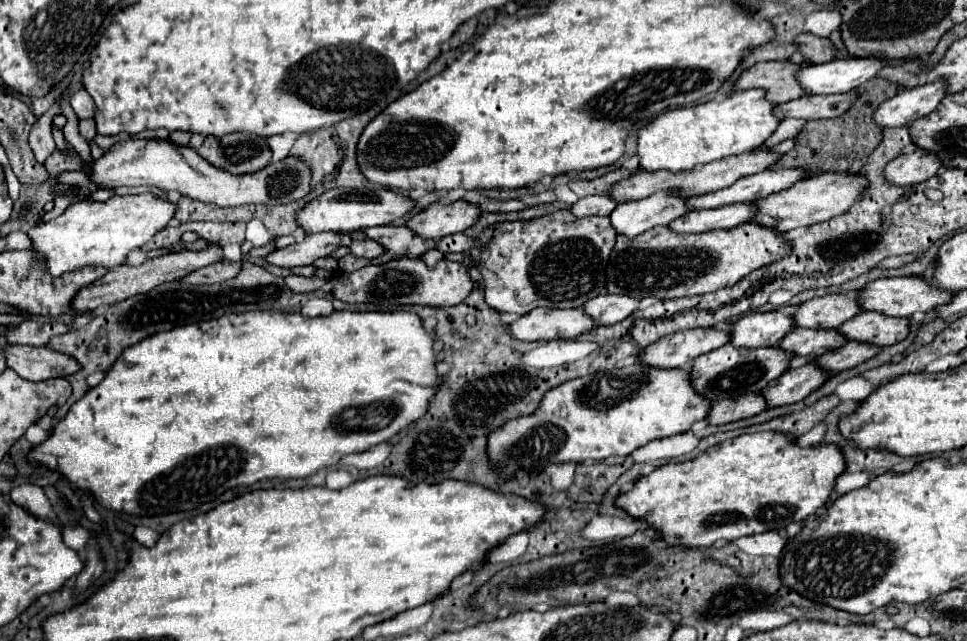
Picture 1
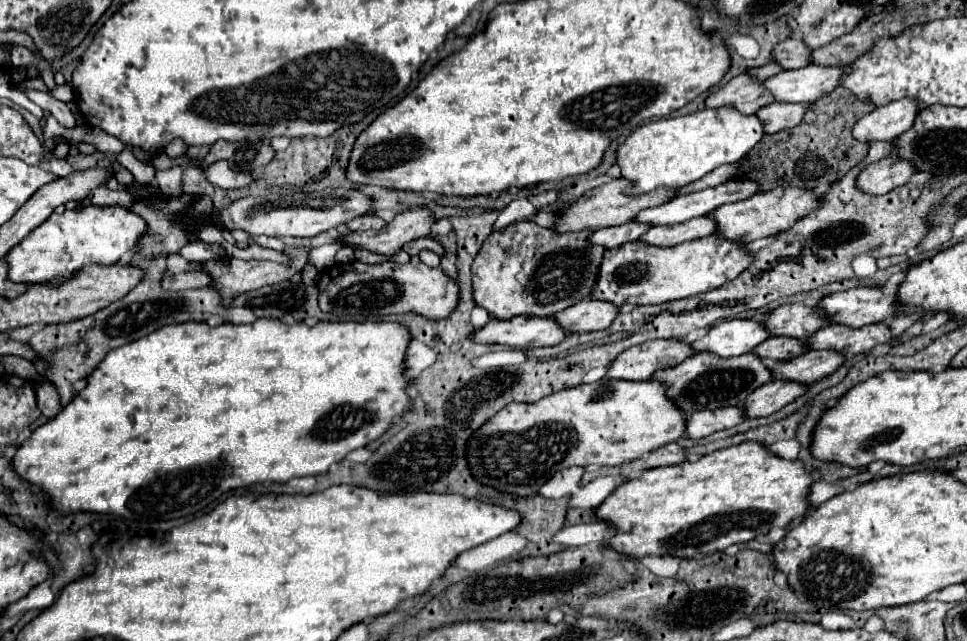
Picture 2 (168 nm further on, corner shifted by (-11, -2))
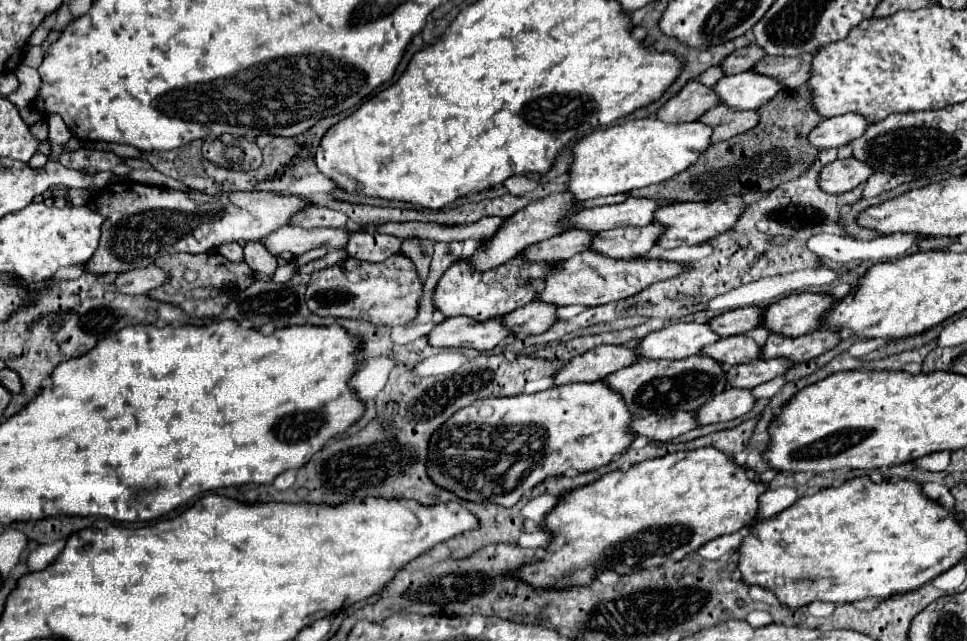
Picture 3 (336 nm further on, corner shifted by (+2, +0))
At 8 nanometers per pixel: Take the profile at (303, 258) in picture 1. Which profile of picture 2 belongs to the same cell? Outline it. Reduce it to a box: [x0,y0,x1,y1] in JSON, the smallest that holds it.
[204,245,310,305]

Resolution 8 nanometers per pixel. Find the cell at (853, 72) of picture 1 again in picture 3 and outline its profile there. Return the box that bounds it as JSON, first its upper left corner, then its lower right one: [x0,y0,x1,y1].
[711,71,783,111]

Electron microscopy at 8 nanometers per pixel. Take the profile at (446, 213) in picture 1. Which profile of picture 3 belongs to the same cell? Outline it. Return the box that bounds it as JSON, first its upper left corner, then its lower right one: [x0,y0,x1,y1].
[263,225,351,255]

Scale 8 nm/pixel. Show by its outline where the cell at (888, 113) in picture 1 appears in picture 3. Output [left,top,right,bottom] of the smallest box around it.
[809,113,867,149]

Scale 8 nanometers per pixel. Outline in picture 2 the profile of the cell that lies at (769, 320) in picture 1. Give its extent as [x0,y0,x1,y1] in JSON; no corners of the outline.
[692,319,770,357]

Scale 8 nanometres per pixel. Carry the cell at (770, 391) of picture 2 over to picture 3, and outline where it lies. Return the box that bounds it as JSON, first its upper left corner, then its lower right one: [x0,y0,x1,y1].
[695,389,755,425]

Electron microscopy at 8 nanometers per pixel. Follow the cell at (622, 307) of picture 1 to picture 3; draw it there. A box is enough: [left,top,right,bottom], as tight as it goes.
[499,301,555,335]

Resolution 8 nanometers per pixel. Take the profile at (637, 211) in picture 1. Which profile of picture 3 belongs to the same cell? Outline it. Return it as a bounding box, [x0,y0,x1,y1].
[523,231,593,263]

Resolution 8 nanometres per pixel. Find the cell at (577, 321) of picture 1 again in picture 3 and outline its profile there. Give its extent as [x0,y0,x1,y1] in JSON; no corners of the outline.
[427,317,511,351]

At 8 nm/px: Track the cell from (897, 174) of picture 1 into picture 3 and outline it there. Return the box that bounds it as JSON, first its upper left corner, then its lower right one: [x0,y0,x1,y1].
[819,159,875,193]

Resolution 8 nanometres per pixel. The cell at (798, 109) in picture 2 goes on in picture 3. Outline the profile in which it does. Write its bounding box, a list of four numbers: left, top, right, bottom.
[699,105,759,143]

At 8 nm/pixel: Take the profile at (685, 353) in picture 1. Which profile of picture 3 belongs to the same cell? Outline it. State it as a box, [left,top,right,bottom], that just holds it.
[555,345,637,385]

